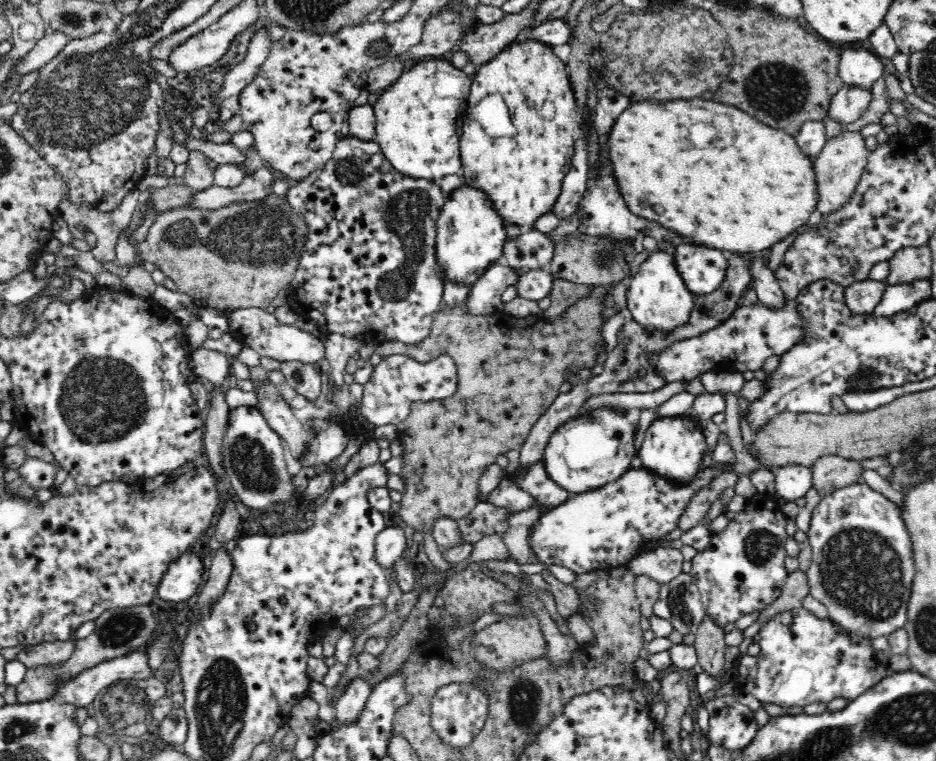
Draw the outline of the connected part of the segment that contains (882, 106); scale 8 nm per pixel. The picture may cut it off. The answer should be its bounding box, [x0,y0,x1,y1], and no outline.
[842,78,892,133]

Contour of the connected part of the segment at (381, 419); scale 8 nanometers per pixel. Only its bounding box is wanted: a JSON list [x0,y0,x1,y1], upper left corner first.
[338,354,457,431]

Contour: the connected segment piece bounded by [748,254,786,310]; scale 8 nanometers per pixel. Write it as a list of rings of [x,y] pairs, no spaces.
[[[748,254],[748,257],[753,264],[752,283],[754,283],[759,304],[772,310],[782,310],[786,306],[786,297],[782,287],[776,281],[775,274],[768,268],[768,264],[760,254]]]

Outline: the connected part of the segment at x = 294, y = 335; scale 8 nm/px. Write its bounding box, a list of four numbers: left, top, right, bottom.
[226,307,325,364]

